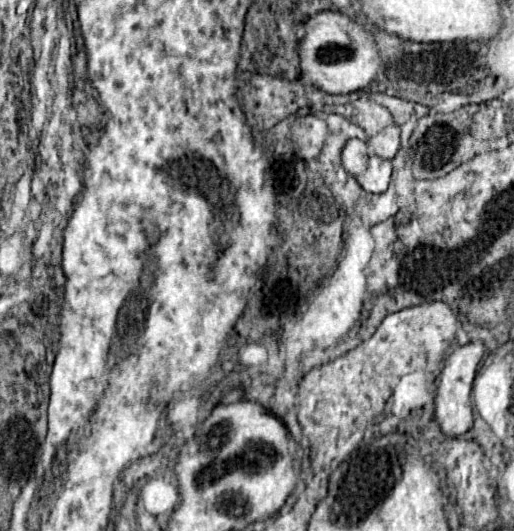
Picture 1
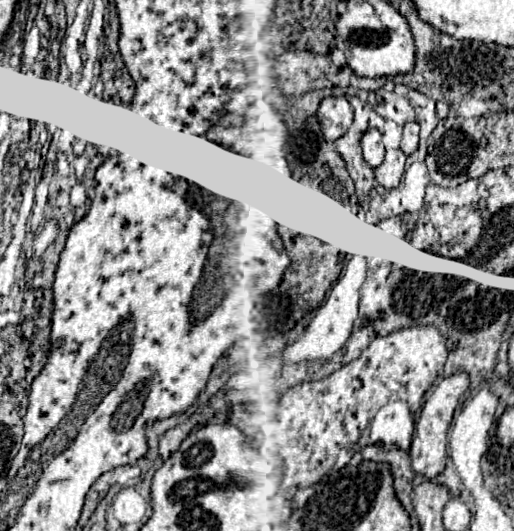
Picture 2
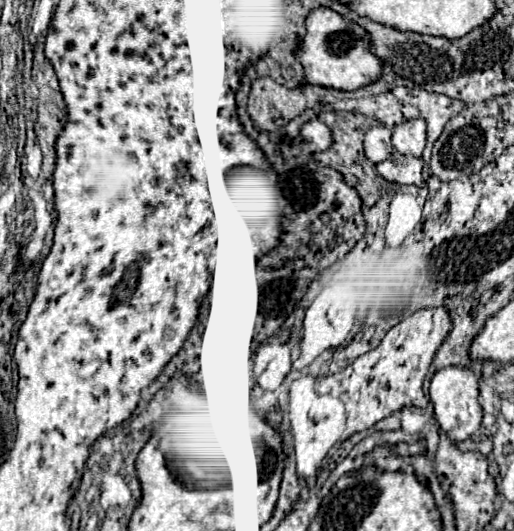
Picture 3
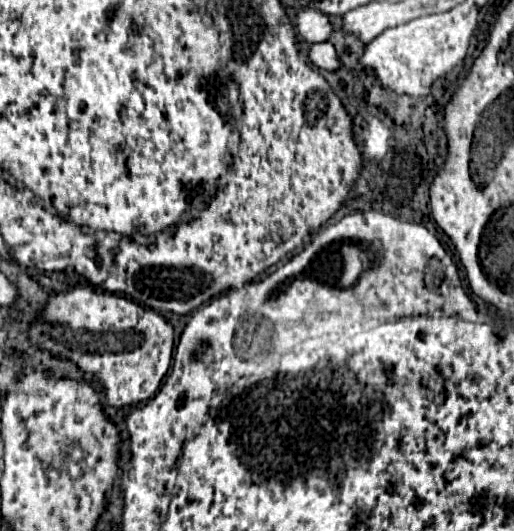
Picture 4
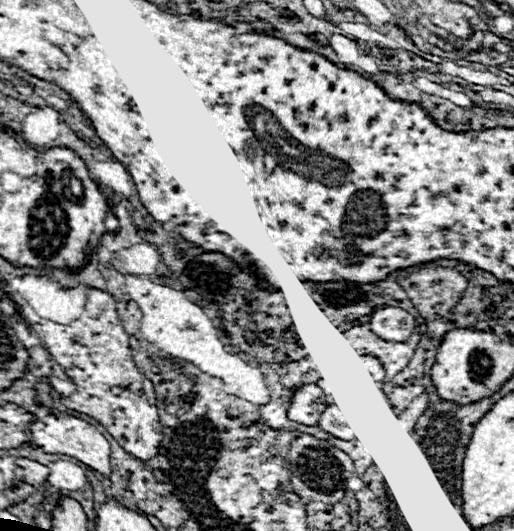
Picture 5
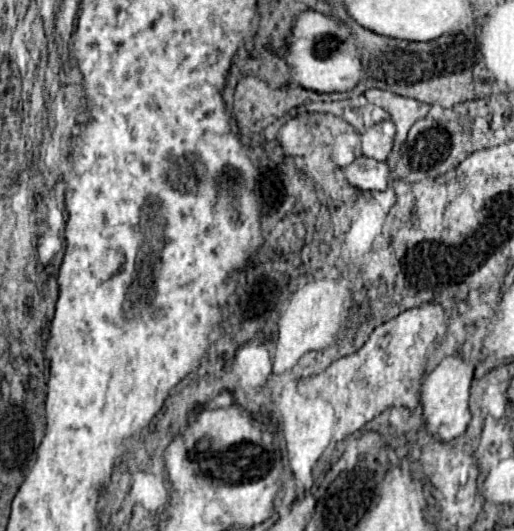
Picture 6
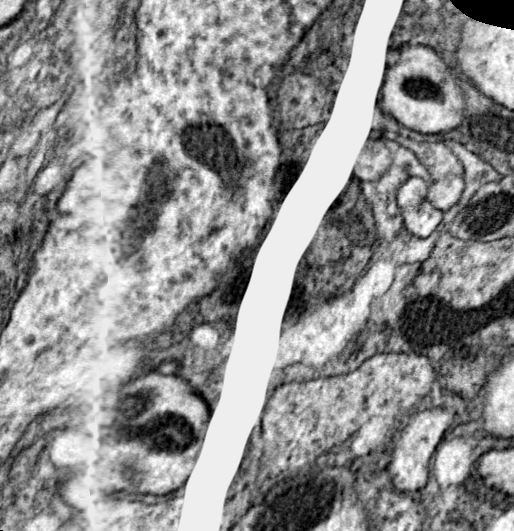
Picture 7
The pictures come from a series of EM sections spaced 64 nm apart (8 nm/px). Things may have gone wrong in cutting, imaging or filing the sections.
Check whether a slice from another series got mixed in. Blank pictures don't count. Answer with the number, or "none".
4

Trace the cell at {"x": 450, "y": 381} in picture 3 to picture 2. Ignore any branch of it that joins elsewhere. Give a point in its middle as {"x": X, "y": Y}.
{"x": 428, "y": 457}

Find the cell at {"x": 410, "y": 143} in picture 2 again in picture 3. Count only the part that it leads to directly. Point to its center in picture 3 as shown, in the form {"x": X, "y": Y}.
{"x": 409, "y": 137}

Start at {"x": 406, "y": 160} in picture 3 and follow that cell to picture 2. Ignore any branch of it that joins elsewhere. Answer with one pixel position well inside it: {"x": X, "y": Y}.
{"x": 389, "y": 175}

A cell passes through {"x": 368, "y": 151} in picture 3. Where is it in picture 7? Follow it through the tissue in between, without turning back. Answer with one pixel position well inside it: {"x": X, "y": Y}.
{"x": 415, "y": 191}

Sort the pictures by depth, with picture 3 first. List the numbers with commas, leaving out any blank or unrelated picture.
3, 6, 5, 7, 1, 2

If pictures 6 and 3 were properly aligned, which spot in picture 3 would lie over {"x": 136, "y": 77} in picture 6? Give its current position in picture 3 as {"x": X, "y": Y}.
{"x": 118, "y": 79}

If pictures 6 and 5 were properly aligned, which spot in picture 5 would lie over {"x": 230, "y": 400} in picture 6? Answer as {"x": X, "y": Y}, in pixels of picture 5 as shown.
{"x": 108, "y": 226}

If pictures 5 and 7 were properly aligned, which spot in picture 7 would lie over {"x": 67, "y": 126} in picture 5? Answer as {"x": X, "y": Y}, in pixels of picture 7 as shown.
{"x": 71, "y": 419}

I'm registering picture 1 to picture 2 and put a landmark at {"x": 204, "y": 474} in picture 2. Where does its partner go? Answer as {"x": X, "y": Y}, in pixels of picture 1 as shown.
{"x": 231, "y": 452}

